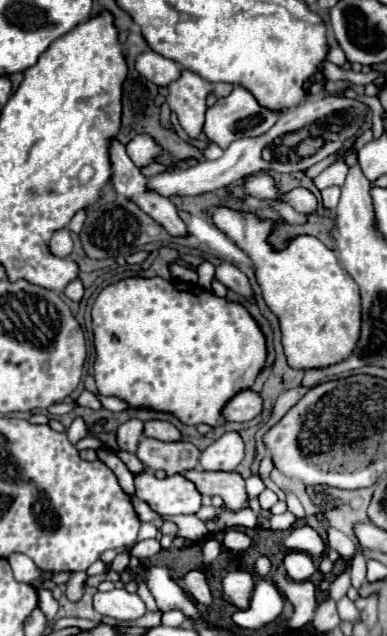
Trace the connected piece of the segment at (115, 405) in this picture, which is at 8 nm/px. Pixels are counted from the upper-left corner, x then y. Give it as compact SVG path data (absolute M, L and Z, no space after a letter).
M98 394L96 398L100 400L100 404L102 404L106 410L120 412L120 410L124 410L124 408L126 408L126 402L122 402L120 398L108 398L108 396L102 396L102 394Z

